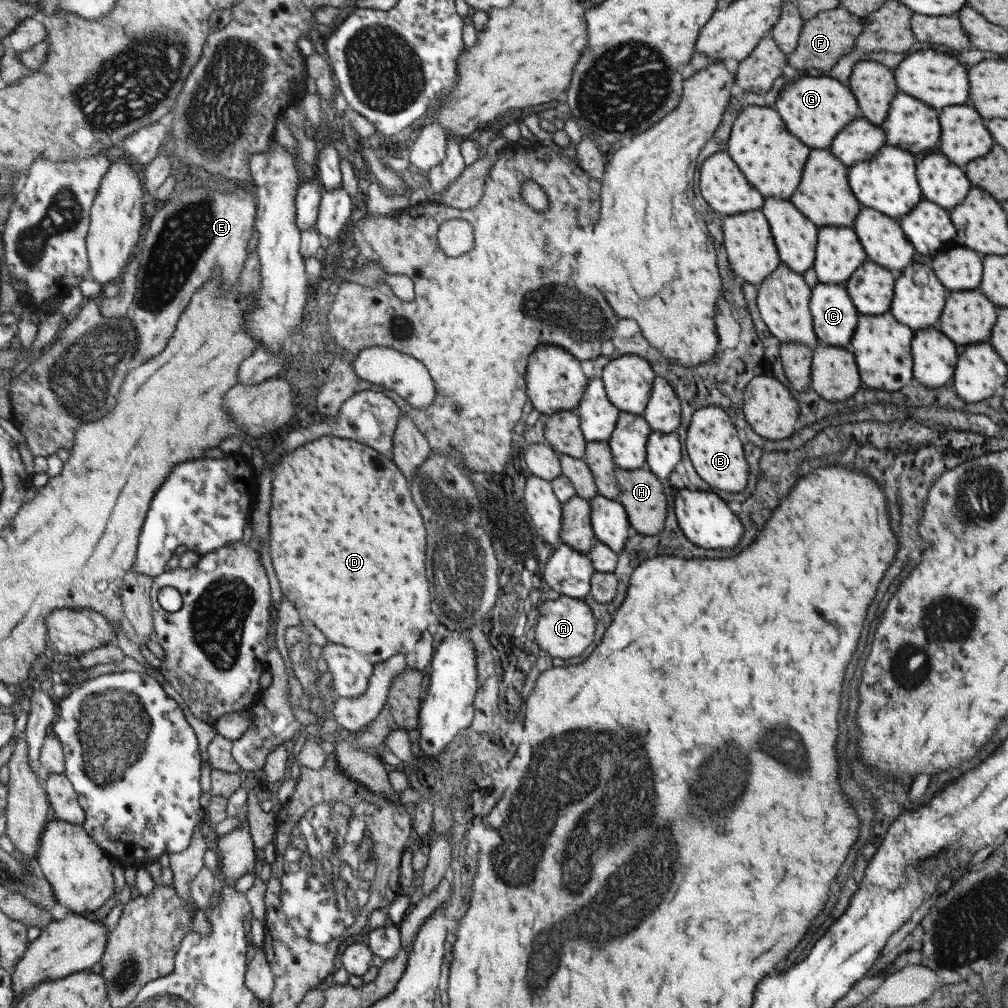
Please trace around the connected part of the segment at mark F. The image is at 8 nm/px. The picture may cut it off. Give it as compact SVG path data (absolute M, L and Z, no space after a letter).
M844 7L818 12L814 18L804 20L798 46L792 54L787 56L787 63L796 70L818 69L825 73L830 72L834 69L834 66L837 66L836 62L842 56L852 52L854 42L860 36L860 32L864 30L866 24L868 24L866 17L859 17L850 13Z

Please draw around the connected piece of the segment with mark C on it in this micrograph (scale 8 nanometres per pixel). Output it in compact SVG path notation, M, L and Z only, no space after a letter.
M818 282L811 291L809 307L814 332L821 344L848 346L860 313L844 285Z

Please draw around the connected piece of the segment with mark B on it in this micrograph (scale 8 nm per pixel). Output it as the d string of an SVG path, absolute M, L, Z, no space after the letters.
M706 406L700 408L692 416L690 427L687 431L687 440L684 442L684 450L690 454L698 476L708 482L714 488L726 490L726 492L742 492L748 484L748 462L744 455L743 443L738 438L732 420L728 414L718 406Z

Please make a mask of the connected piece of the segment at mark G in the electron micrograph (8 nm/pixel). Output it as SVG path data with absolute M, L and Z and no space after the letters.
M804 76L792 79L783 86L774 108L778 110L788 132L804 142L808 148L826 148L834 136L854 118L858 116L858 102L852 96L849 86L840 80L824 76Z

